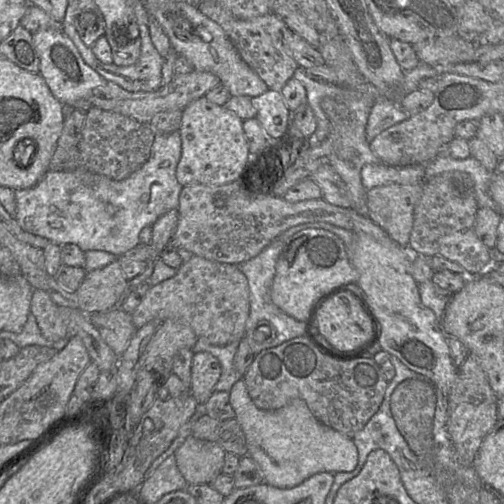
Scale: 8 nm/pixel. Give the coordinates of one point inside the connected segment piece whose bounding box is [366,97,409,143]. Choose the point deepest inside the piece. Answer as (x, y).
(384, 113)

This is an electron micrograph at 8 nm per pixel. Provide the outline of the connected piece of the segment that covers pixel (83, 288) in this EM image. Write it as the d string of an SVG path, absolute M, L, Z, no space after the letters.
M119 258L103 268L87 272L75 291L78 309L92 314L118 307L128 295L128 281Z

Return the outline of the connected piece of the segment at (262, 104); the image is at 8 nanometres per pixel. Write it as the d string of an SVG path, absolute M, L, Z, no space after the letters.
M268 89L251 98L257 111L256 118L270 140L282 137L288 129L291 112L288 110L281 91Z

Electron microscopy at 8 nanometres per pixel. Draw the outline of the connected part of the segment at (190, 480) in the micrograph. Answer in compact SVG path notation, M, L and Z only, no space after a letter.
M190 435L173 455L188 484L210 484L222 474L226 451L218 443Z

